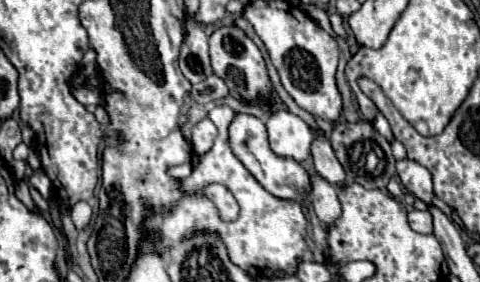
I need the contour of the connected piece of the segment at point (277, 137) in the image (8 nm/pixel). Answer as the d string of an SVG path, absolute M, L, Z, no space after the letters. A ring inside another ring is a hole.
M285 109L271 113L267 121L267 133L271 149L277 155L293 157L295 161L303 161L309 157L313 133L311 127L297 115Z

